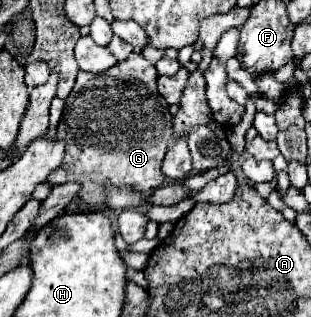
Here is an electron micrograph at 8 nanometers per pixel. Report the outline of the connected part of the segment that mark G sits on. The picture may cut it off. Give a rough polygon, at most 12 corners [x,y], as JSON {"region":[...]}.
{"region":[[133,52],[79,72],[47,184],[106,182],[141,194],[165,182],[169,104]]}

